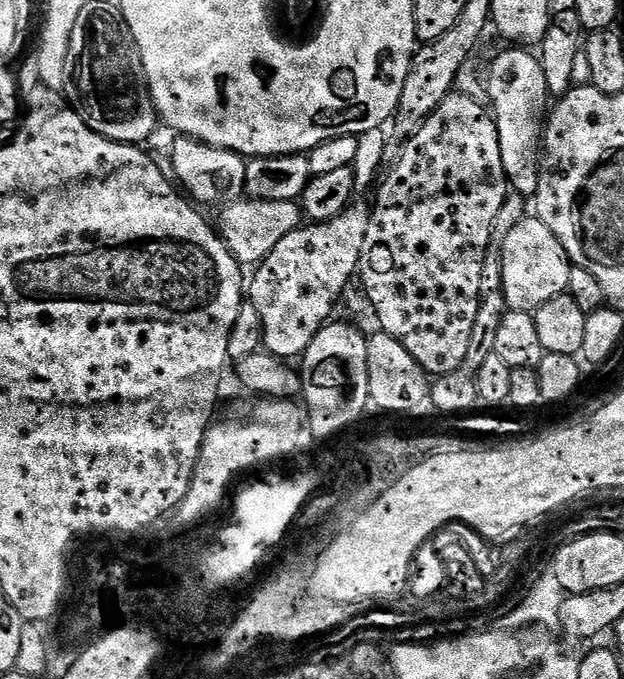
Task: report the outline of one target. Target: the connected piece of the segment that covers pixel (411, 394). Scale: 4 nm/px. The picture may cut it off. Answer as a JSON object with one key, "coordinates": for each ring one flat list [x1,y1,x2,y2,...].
{"coordinates":[[376,330,368,336,368,353,366,354,366,366,368,367,368,398,373,405,377,404,384,412,397,412,400,416,424,416,433,411,432,407,432,380,414,358,410,358,410,350,398,342,390,334,382,330]]}

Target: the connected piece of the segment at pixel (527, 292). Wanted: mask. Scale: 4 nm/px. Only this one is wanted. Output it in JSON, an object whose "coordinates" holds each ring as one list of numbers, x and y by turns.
{"coordinates":[[538,218,520,220,518,226,503,237,501,262,504,297,509,309,514,312,535,313,555,296,565,295,574,267,550,226]]}

